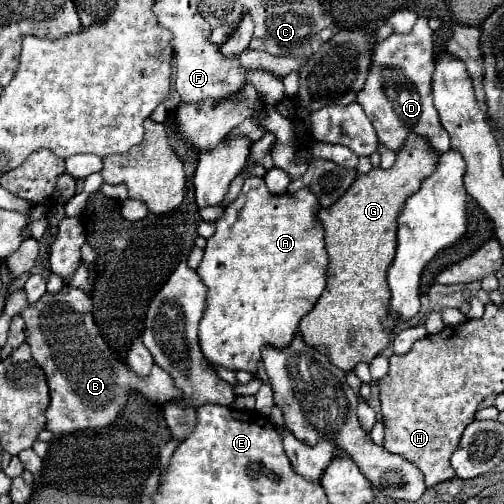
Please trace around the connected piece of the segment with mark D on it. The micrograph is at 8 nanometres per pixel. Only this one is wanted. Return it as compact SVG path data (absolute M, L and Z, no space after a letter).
M420 17L414 29L406 35L392 33L390 37L376 41L372 45L372 69L364 89L356 93L356 101L362 105L364 113L372 121L378 139L392 151L402 147L406 135L418 133L430 139L430 145L446 153L450 149L450 139L440 125L438 111L432 103L432 71L434 71L434 49L432 49L432 29L428 21Z

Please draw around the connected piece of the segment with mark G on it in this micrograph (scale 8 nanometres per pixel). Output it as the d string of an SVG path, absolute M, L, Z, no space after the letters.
M412 135L412 139L408 139L400 151L396 151L394 167L372 167L372 171L360 173L356 183L352 183L352 187L348 187L348 191L336 203L332 203L332 207L320 209L316 215L324 229L324 243L328 251L326 291L314 303L312 311L300 321L300 333L308 345L322 349L342 371L352 371L360 361L370 363L390 341L394 321L388 315L390 289L386 283L386 269L396 251L396 219L406 199L414 195L420 189L420 183L436 169L438 157L440 153L428 151L428 143L424 143L424 139L416 139L416 135Z

